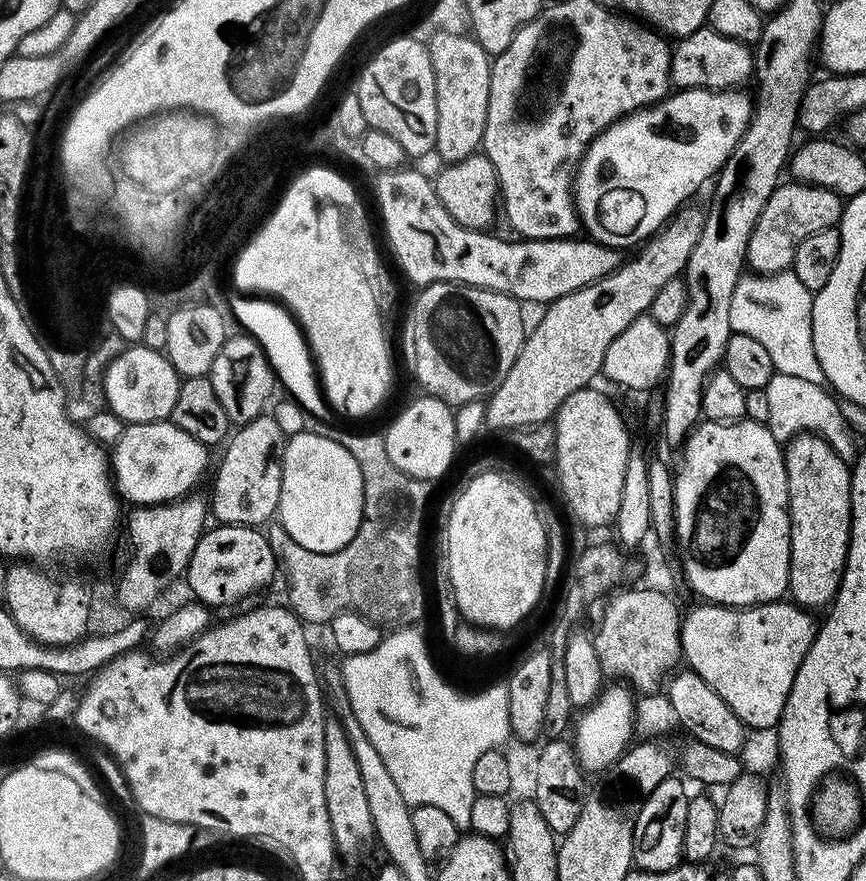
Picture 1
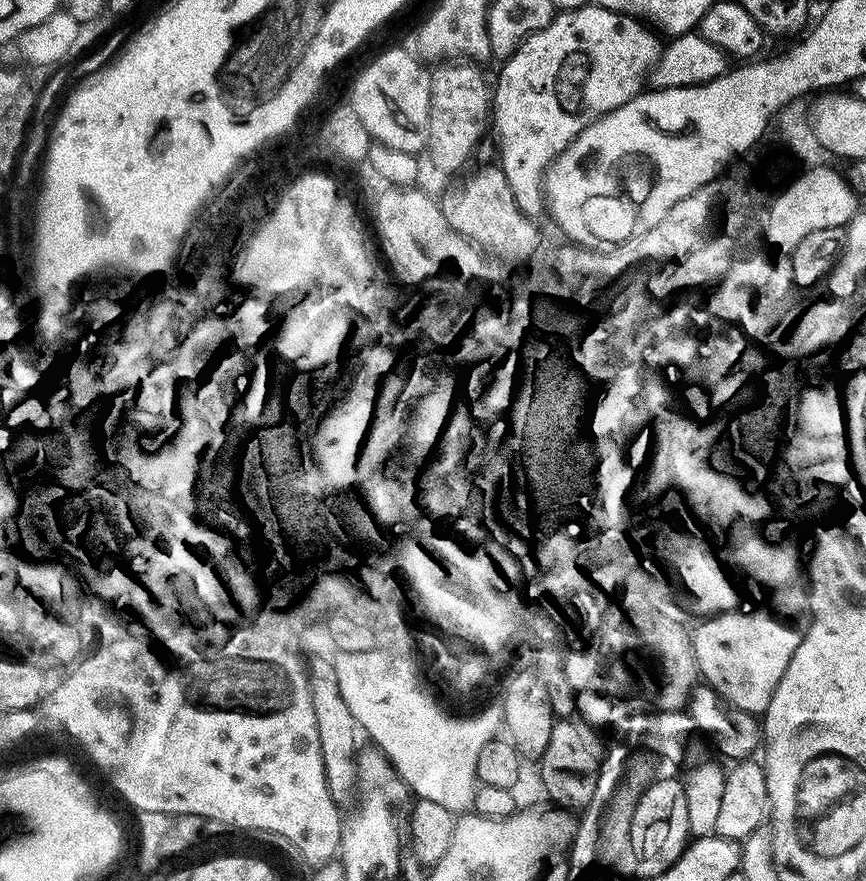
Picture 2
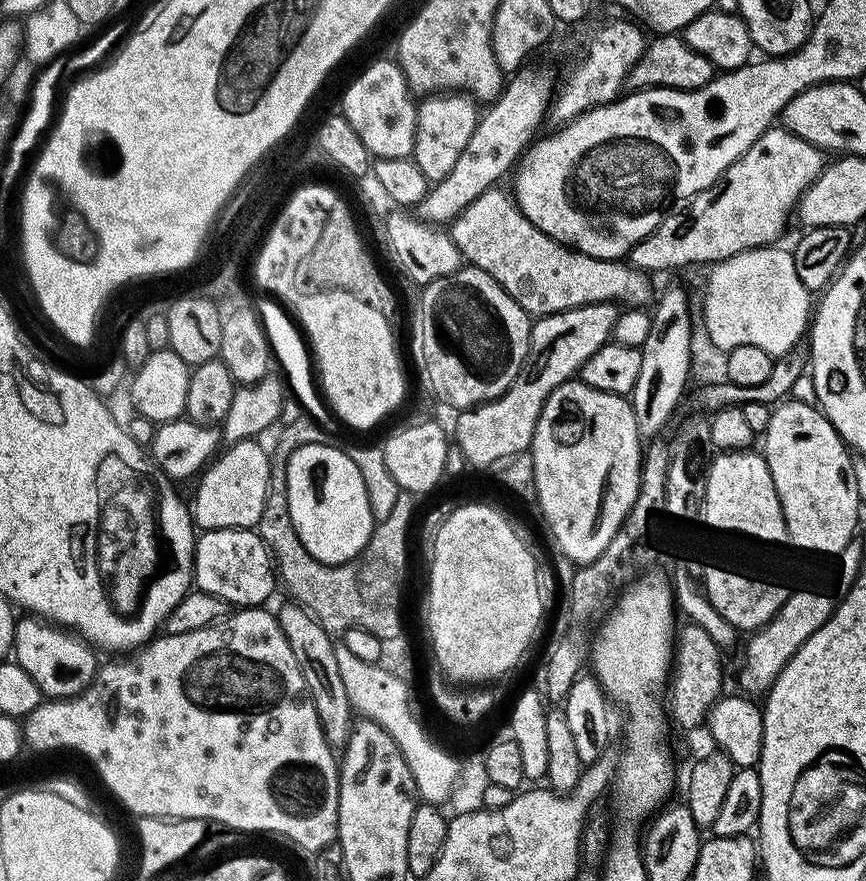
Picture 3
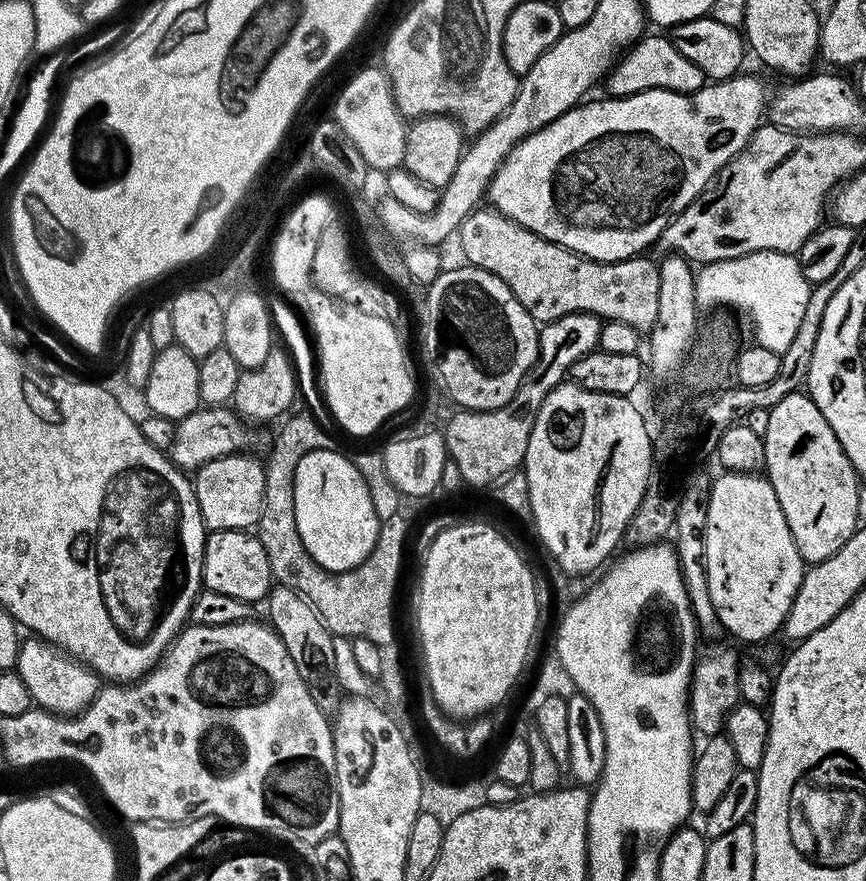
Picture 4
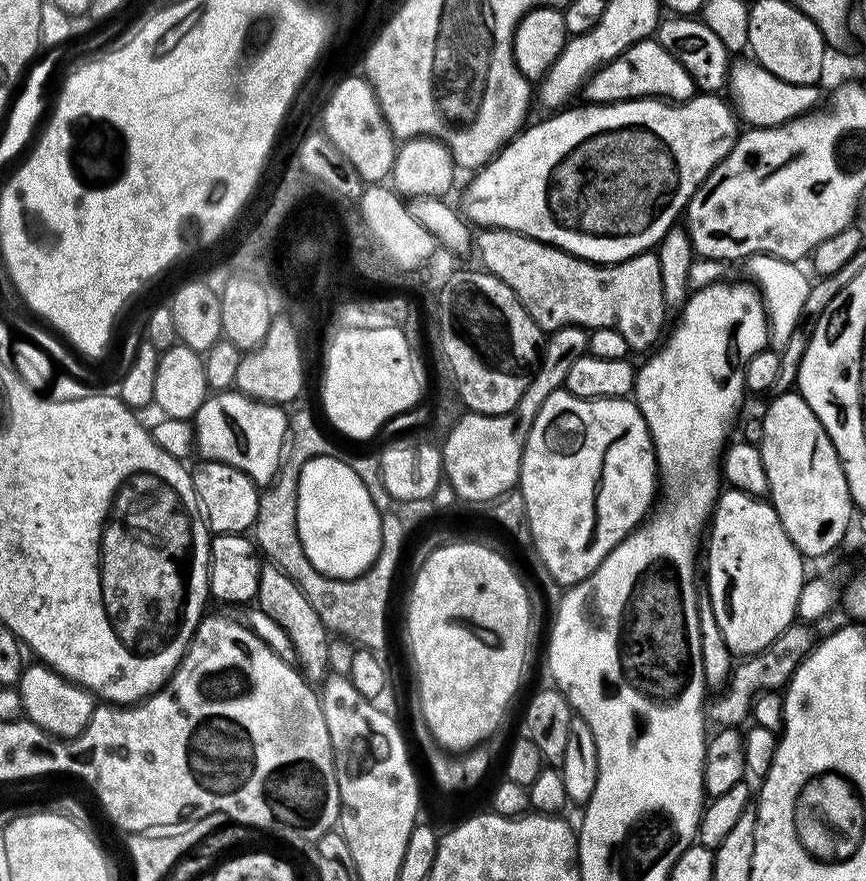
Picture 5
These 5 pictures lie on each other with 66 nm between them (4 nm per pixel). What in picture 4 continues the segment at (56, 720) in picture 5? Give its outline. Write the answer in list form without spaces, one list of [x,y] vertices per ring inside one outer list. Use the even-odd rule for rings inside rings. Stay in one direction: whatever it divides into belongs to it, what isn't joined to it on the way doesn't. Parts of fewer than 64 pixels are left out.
[[[28,638],[20,645],[18,662],[14,672],[20,676],[29,691],[31,703],[55,716],[77,716],[94,702],[102,687],[102,677],[84,667],[79,660],[72,659],[67,652],[60,651],[54,644],[39,638]]]

